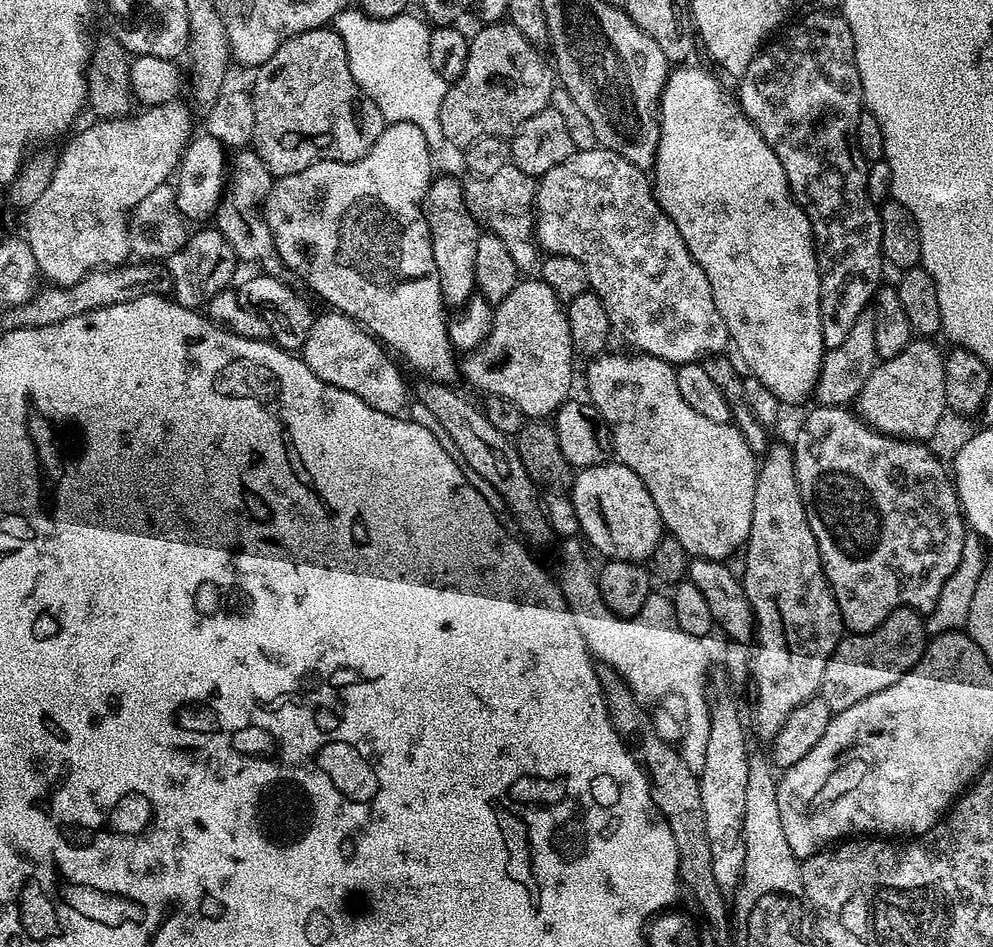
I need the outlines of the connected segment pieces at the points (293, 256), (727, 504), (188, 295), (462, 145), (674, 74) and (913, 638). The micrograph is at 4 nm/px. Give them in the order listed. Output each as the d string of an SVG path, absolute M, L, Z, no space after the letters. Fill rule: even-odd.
M414 122L389 123L382 130L378 142L374 142L374 146L360 160L354 162L319 160L298 174L279 177L268 191L268 198L262 205L262 215L272 232L272 241L276 243L278 254L284 260L285 269L289 273L297 272L328 303L329 309L342 312L351 320L360 321L381 344L391 349L405 365L408 363L410 367L417 368L421 377L438 380L441 384L452 384L455 381L455 376L458 376L458 356L448 337L448 320L446 315L444 316L446 305L440 293L440 279L438 278L438 270L434 266L434 250L430 242L430 230L426 215L428 188L434 179L431 155L433 156L433 153L426 142L426 134L422 134L422 130L418 126L414 126Z
M601 354L591 361L588 368L588 396L587 399L600 410L600 416L607 424L610 433L610 448L615 459L626 465L648 488L650 498L654 498L654 506L660 515L660 523L671 535L682 544L687 555L692 558L705 560L728 560L737 555L747 545L750 526L754 518L754 490L756 489L756 474L758 471L758 456L742 438L742 434L736 429L735 423L719 424L710 422L710 418L698 414L698 410L690 407L690 402L682 398L682 390L678 390L676 381L676 368L656 356L647 354L632 354L636 356L608 356Z
M215 226L193 231L182 250L169 256L166 261L168 277L172 279L171 295L183 308L199 309L214 298L214 294L225 291L236 272L236 251Z
M508 22L491 23L469 41L466 70L444 95L439 121L445 143L457 150L468 148L470 142L480 137L511 137L517 127L551 103L556 76L551 65L546 64L541 52L518 29Z
M676 66L669 71L668 80L664 83L664 92L660 96L660 137L658 138L658 150L656 151L656 163L654 173L654 199L660 206L660 210L678 226L686 246L692 257L702 266L706 278L710 282L710 290L714 294L714 302L718 314L728 327L728 338L731 347L740 351L744 359L743 367L751 375L757 376L785 405L800 404L804 399L811 397L816 390L818 374L824 361L825 346L822 338L822 318L820 317L820 261L818 249L812 234L812 227L806 218L804 211L797 204L791 188L788 187L788 179L782 170L782 162L774 154L774 150L762 138L760 131L750 123L744 111L735 99L732 100L724 93L724 88L702 68L688 68L689 66Z
M910 607L895 608L872 632L863 634L848 634L841 639L834 654L826 662L826 670L822 674L819 699L830 706L833 714L854 706L854 702L862 702L862 698L870 698L870 694L878 694L878 690L886 690L886 686L894 686L902 674L906 674L920 661L926 647L926 633L924 631L925 617L916 609Z

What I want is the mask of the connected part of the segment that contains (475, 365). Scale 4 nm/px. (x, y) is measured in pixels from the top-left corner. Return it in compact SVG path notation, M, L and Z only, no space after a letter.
M524 278L516 285L514 290L510 290L510 298L506 298L495 309L492 317L492 328L488 331L484 338L484 343L480 345L475 355L468 354L462 360L462 376L468 380L473 380L478 387L488 396L501 396L510 402L514 402L524 412L528 418L548 418L551 417L564 403L573 395L572 392L572 356L574 357L574 349L572 347L572 339L570 338L570 322L568 321L568 313L565 305L554 294L554 290L550 290L550 286L546 286L546 282L539 278Z

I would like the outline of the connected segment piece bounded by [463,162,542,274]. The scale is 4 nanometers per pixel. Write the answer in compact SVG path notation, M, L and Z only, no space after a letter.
M510 162L495 174L469 175L467 179L463 181L464 201L477 224L491 235L502 238L506 250L510 250L510 258L514 258L514 266L521 274L535 273L542 260L537 241L534 239L537 181L533 177L524 176L522 170L518 170Z

